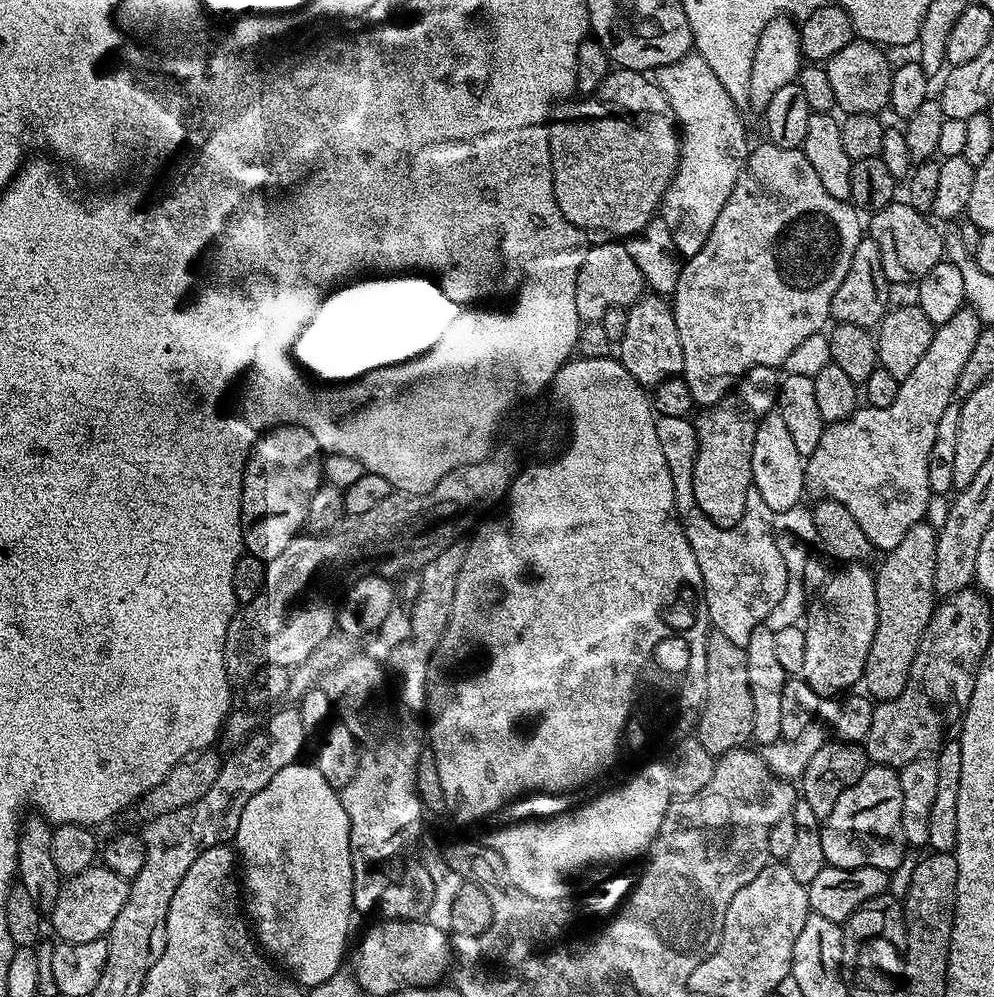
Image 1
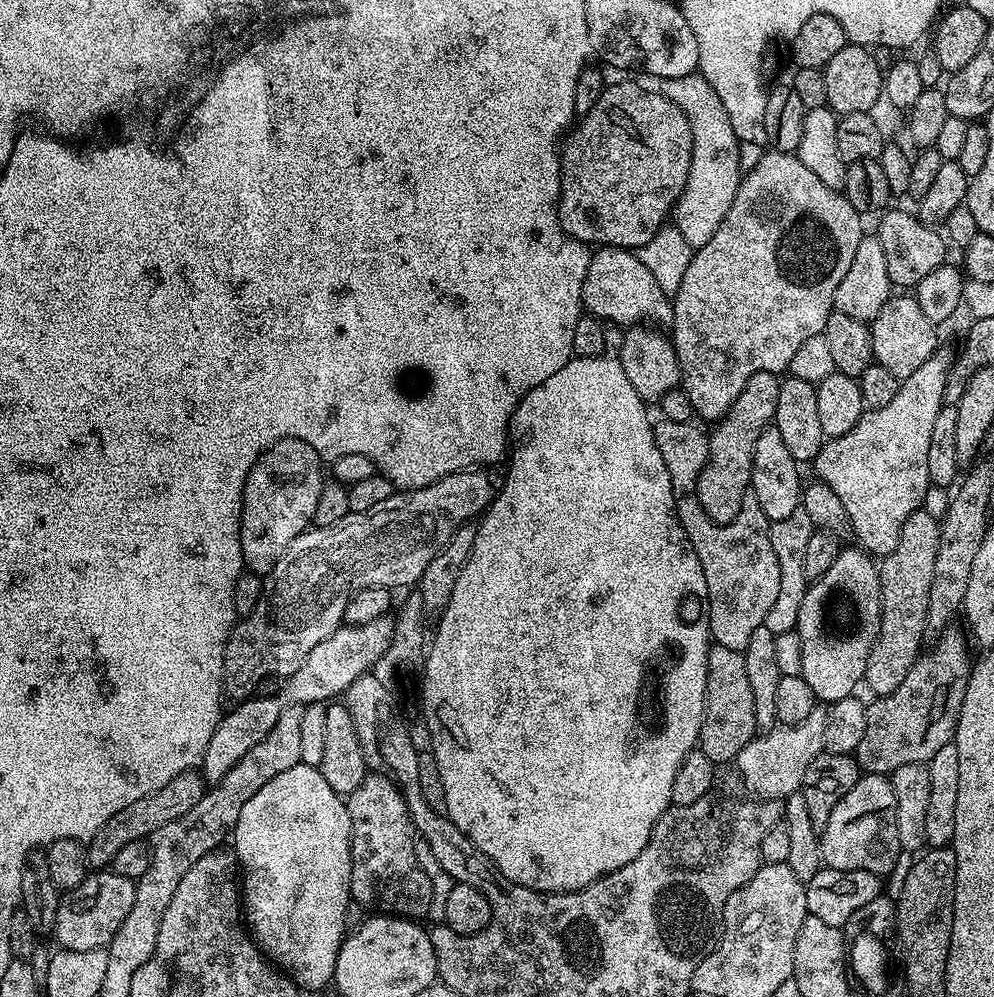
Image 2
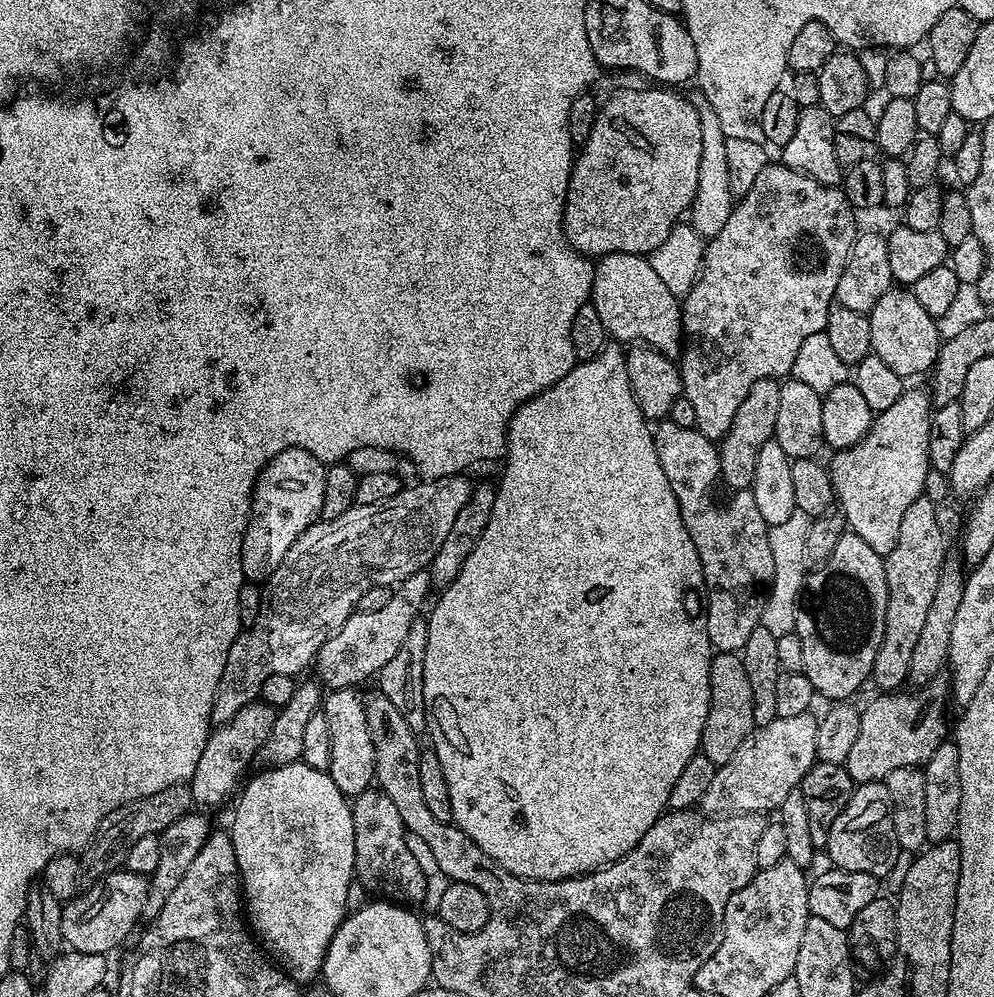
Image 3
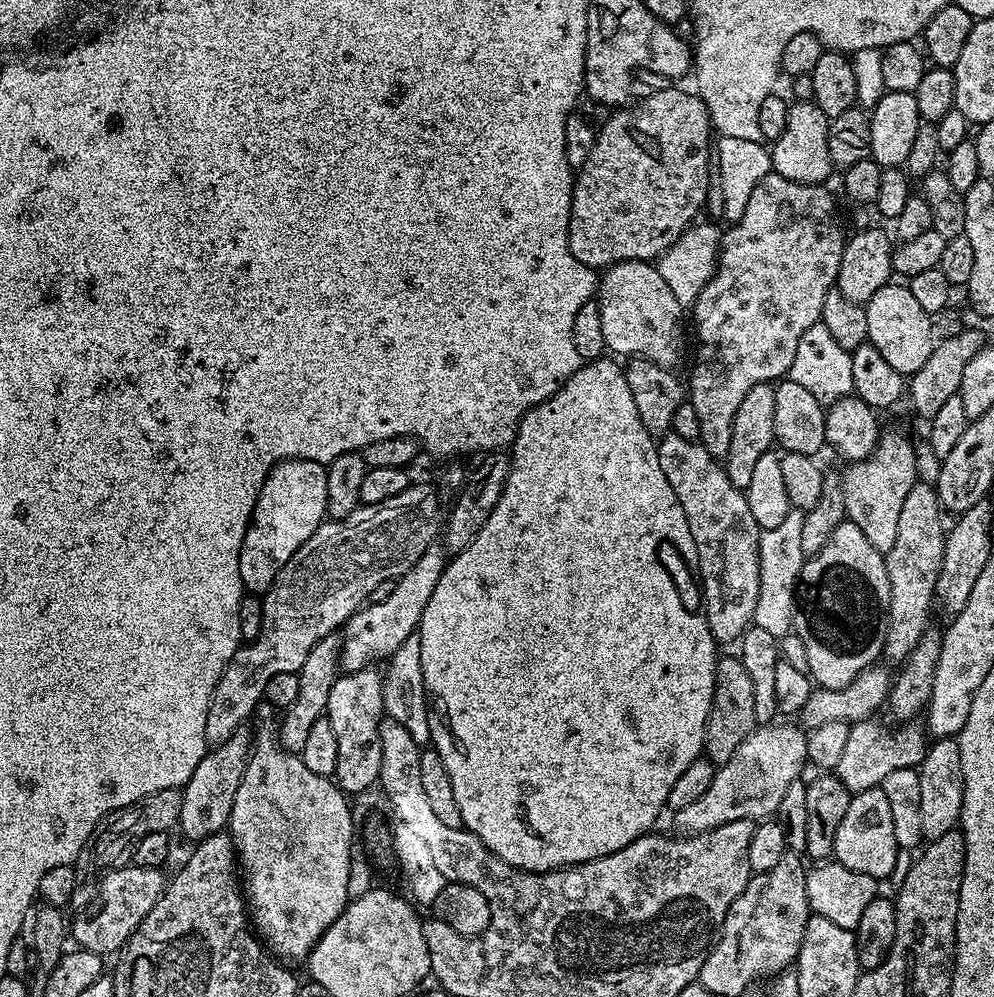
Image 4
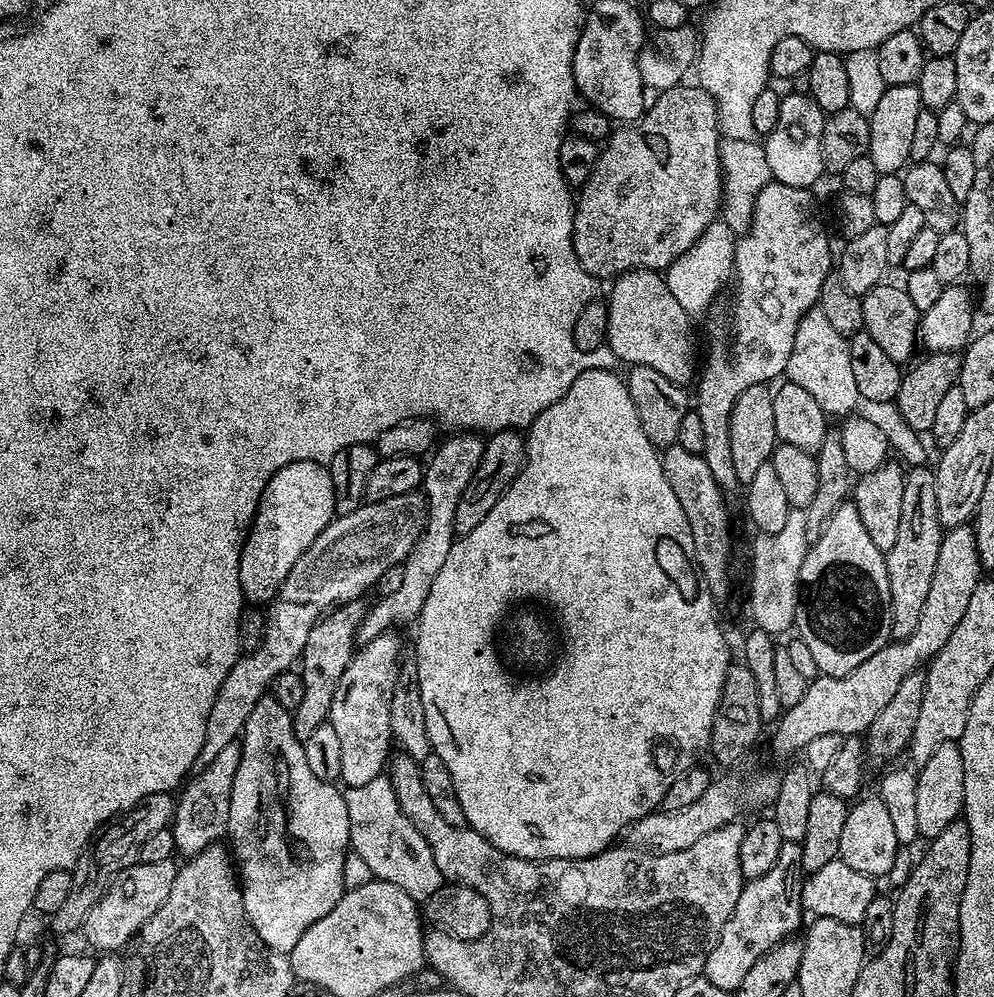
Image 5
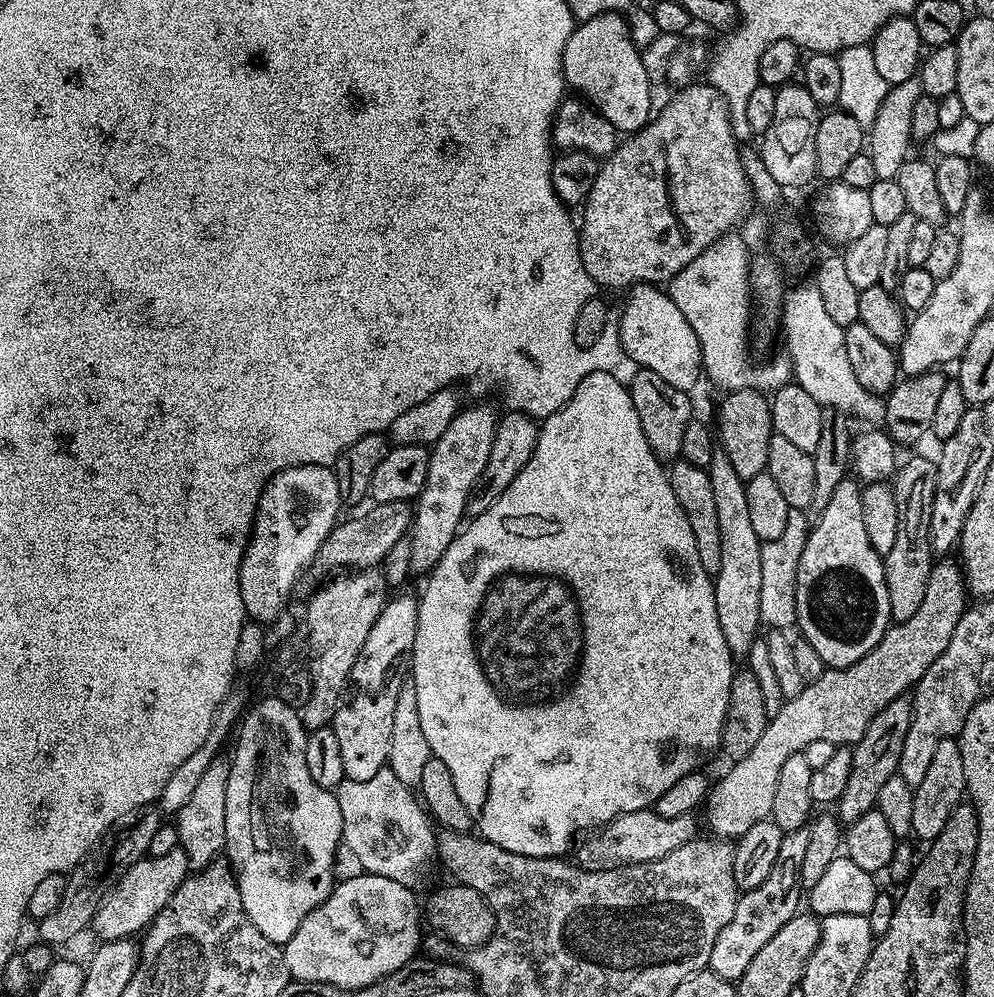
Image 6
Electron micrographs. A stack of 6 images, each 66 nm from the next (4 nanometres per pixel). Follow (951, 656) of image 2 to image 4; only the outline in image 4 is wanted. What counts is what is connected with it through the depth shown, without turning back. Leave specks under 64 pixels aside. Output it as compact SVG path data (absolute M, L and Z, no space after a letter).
M869 718L857 720L851 725L842 759L834 769L835 776L843 782L846 790L853 794L881 787L883 779L894 770L919 769L928 752L930 740L923 723L900 722L897 723L900 724L897 728L887 728L878 721L879 719Z

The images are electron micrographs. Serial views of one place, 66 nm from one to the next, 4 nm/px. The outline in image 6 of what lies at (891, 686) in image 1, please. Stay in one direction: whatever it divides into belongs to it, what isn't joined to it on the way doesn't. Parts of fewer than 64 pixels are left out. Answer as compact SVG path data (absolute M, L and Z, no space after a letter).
M912 456L897 467L892 493L898 506L898 538L890 554L882 557L886 586L890 594L890 614L897 624L906 622L922 606L922 594L926 594L926 582L934 563L934 553L928 542L928 519L932 513L936 489L936 460L924 456Z

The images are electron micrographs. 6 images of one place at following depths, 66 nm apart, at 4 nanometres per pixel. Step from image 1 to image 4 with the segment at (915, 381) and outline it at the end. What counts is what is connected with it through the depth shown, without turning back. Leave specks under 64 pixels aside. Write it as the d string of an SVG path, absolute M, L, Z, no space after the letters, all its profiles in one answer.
M885 431L876 444L876 449L865 460L849 463L845 468L848 469L843 469L842 477L847 519L852 520L854 526L862 530L862 534L866 534L874 550L887 554L890 546L894 546L894 537L898 535L898 517L906 502L906 494L910 494L910 490L918 483L916 479L916 444L908 441L900 432Z

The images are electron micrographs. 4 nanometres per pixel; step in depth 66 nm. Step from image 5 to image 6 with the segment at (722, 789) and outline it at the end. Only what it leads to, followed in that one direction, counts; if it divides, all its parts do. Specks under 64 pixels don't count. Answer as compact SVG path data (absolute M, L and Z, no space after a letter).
M646 808L616 816L599 830L585 835L575 845L575 863L593 872L607 868L620 868L624 864L641 864L666 858L666 854L678 850L678 846L686 846L686 842L697 839L695 819L697 820L697 817L690 812L678 814L678 818L662 818L655 810Z

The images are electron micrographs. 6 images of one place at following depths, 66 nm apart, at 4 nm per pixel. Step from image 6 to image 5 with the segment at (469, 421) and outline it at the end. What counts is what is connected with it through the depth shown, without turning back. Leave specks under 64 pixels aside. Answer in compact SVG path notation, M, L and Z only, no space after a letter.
M457 431L437 443L434 451L427 457L423 465L424 478L422 491L428 502L428 521L414 542L414 550L406 557L402 565L402 582L393 594L377 599L376 604L367 609L363 622L357 632L357 639L364 643L372 641L382 632L393 629L396 625L415 621L425 605L426 597L430 594L430 586L434 586L434 578L438 578L438 570L446 562L446 554L450 554L452 545L457 539L454 530L454 510L458 507L458 498L462 498L462 490L470 486L470 478L474 478L474 470L482 462L484 440L475 432Z

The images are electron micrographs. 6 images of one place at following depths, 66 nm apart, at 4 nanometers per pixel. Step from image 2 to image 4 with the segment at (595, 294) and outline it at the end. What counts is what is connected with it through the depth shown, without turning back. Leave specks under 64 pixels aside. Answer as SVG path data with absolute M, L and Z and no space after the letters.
M651 261L612 264L599 277L596 298L604 344L610 352L622 354L624 358L648 359L663 368L678 367L686 350L686 312Z

